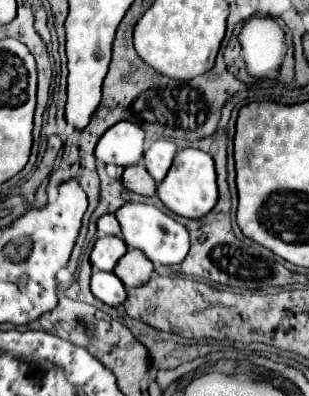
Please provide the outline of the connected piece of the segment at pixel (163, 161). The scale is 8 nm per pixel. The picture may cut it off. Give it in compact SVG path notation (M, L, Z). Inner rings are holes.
M157 140L145 152L145 168L157 182L163 182L163 178L167 176L167 170L171 168L175 154L177 146L171 140Z

